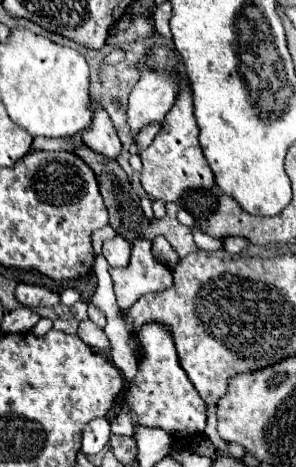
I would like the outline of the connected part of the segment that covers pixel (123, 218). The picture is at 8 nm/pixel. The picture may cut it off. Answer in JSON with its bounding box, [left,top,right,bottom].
[72,146,150,242]

